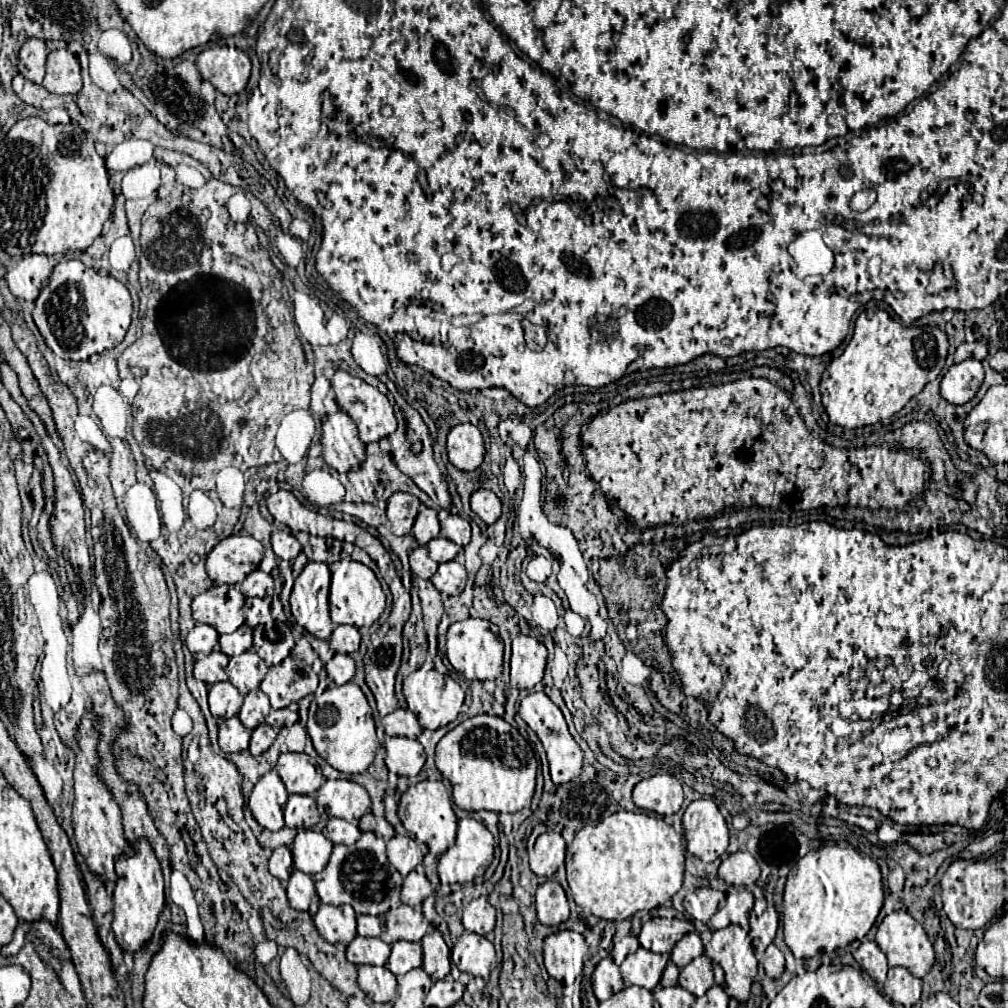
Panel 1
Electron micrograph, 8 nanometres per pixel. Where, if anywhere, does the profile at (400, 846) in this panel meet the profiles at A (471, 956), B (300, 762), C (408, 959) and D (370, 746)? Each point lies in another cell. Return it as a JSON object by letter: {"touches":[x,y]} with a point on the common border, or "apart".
{"A":"apart","B":"apart","C":"apart","D":"apart"}

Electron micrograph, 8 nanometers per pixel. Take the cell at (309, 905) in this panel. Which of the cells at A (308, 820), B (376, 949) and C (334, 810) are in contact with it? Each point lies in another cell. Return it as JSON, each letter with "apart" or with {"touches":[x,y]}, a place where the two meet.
{"A":"apart","B":"apart","C":"apart"}

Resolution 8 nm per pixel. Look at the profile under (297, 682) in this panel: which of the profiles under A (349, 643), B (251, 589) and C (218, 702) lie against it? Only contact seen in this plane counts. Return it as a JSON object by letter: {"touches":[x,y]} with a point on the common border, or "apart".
{"A":"apart","B":"apart","C":"apart"}

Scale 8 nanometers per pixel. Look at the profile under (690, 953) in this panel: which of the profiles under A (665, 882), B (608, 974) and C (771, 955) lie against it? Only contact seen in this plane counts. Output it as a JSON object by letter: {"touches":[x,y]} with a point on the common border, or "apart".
{"A":"apart","B":"apart","C":"apart"}

